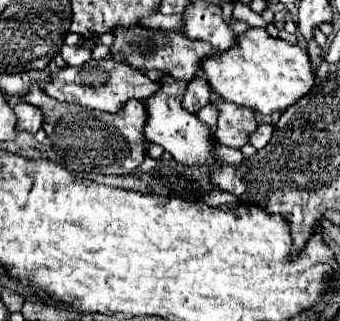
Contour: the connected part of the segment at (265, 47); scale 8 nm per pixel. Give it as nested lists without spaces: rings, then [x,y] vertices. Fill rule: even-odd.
[[[250,28],[238,36],[240,46],[228,52],[210,56],[202,62],[202,70],[212,90],[228,102],[252,108],[264,116],[284,112],[298,98],[306,96],[314,86],[314,70],[304,48],[272,38],[264,28]]]

